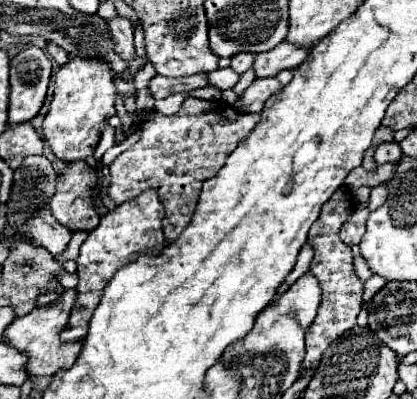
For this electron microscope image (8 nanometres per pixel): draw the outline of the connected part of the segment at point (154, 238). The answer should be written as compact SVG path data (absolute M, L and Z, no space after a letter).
M147 189L139 197L135 197L133 201L121 203L117 209L109 211L101 219L99 227L89 231L87 239L81 245L81 253L77 257L79 297L77 297L77 303L71 311L69 325L61 333L63 341L77 341L87 335L91 315L101 301L103 289L109 283L109 279L117 273L119 267L123 267L129 261L135 261L139 253L159 253L165 247L165 237L163 237L163 227L161 227L163 215L165 215L165 211L163 211L163 203L157 197L157 191Z

